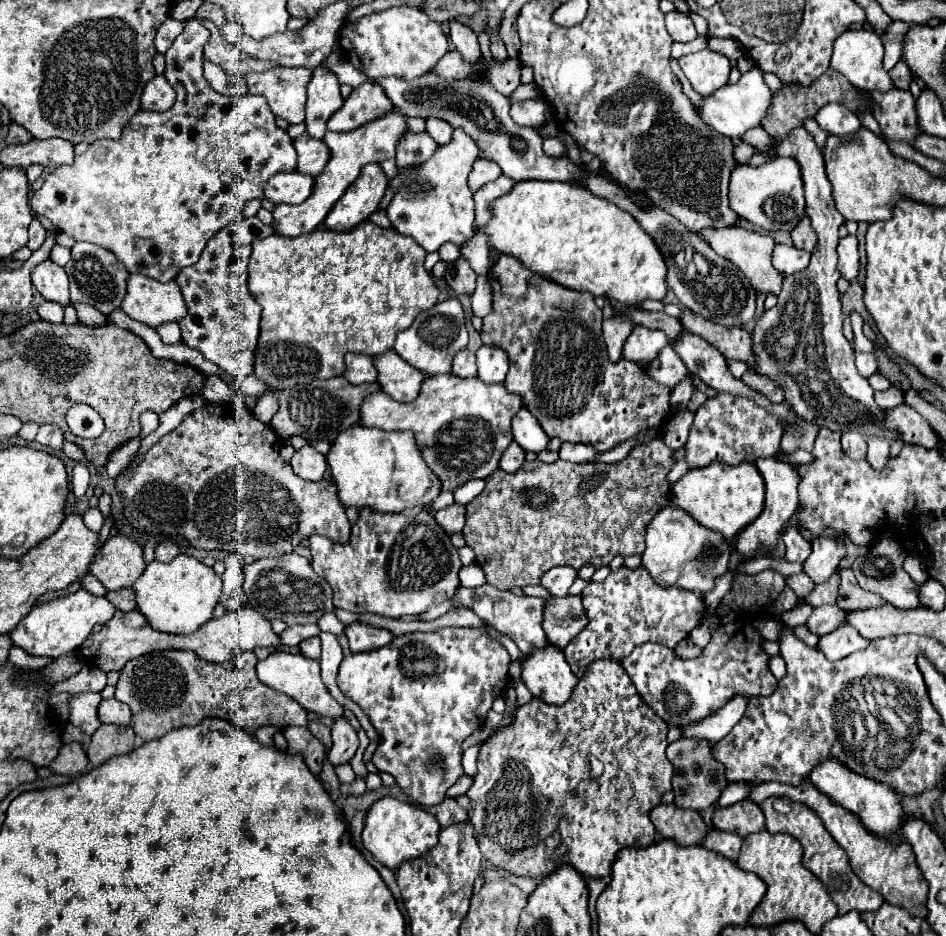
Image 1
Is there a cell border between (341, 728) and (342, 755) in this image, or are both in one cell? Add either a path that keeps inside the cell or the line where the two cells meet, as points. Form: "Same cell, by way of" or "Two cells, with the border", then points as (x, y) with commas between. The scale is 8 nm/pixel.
Same cell, by way of (341, 755)

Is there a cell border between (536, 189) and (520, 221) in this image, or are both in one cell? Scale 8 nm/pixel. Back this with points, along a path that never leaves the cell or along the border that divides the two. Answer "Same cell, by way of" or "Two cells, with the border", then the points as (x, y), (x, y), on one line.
Same cell, by way of (529, 207)

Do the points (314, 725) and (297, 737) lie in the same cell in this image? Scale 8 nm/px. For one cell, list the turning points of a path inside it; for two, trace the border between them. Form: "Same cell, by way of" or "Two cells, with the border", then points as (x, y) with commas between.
Two cells, with the border (308, 727), (311, 731), (311, 734), (315, 736), (317, 740), (320, 740), (323, 743), (323, 746), (326, 748), (326, 751)

